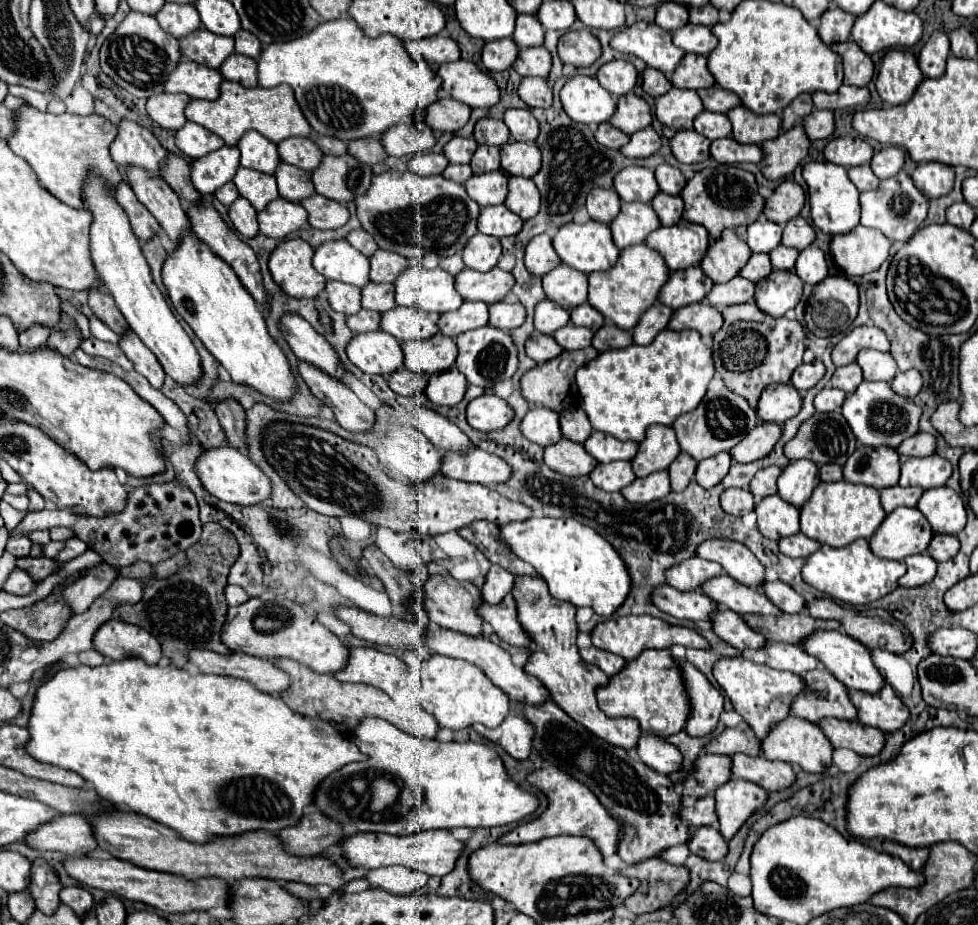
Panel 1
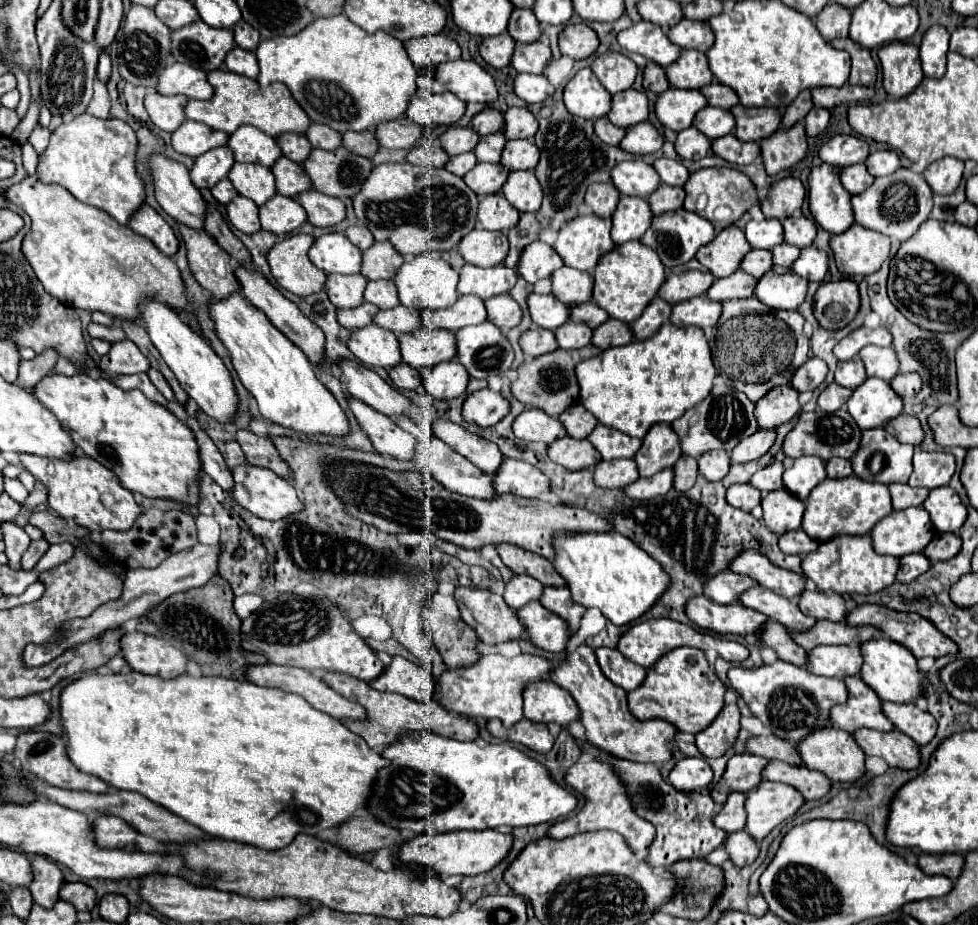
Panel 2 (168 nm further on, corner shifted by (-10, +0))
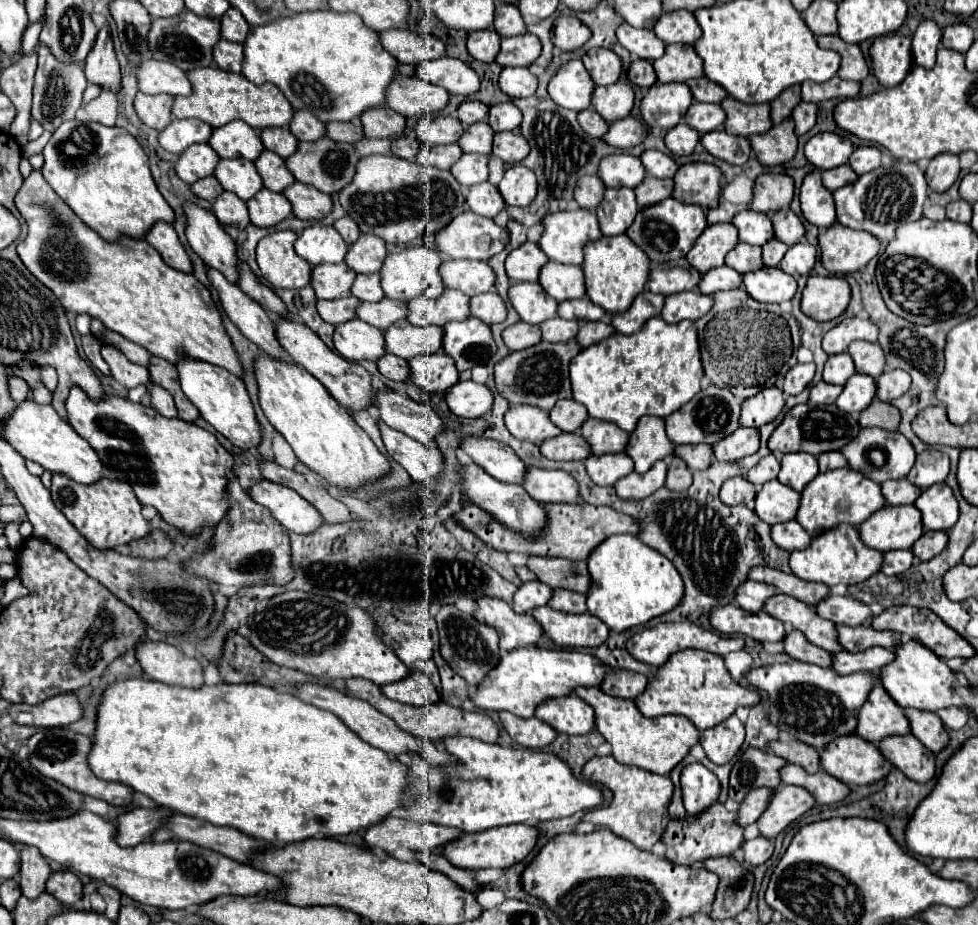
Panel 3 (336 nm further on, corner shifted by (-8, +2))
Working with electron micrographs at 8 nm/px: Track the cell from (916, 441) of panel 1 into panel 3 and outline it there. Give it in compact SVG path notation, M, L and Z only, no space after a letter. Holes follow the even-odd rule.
M875 398L875 402L871 402L871 406L861 412L859 424L877 426L883 430L899 430L901 412L893 404L887 404L887 402L881 402L879 398Z

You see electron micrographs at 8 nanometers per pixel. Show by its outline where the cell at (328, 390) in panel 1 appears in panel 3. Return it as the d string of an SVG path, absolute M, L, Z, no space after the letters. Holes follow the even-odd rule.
M377 420L377 424L389 456L399 462L413 480L431 484L435 478L439 478L443 458L435 446L427 448L421 442L415 442L415 438L407 438L405 434L391 430L383 420Z

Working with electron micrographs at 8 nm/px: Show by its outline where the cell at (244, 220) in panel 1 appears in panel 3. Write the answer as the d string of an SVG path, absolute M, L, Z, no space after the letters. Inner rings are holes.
M223 192L215 198L213 202L213 214L217 216L217 220L225 226L235 226L239 230L249 226L249 212L247 212L247 204L235 196L233 192Z

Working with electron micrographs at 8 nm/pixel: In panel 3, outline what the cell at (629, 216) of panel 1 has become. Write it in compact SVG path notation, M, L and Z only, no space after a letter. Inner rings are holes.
M607 188L603 202L597 206L603 236L625 234L637 212L639 206L631 188Z

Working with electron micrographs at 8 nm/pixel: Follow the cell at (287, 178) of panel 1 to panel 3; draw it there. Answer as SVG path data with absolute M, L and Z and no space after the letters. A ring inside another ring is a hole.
M265 150L255 160L255 166L257 166L259 174L263 176L263 182L265 182L267 190L283 192L287 186L291 186L295 182L293 174L285 166L285 160L279 154L271 152L271 150Z

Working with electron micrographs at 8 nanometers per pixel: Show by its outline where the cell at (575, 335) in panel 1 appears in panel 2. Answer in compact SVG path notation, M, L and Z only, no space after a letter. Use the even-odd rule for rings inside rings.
M567 322L555 330L555 338L559 348L571 350L571 348L583 348L585 344L591 342L593 330L587 324L577 324L577 322Z

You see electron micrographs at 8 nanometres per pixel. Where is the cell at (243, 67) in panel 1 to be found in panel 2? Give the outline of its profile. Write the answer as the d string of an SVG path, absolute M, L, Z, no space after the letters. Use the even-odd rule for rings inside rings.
M235 46L225 56L225 66L227 66L227 70L231 70L235 74L243 74L247 78L257 78L257 58L249 50Z

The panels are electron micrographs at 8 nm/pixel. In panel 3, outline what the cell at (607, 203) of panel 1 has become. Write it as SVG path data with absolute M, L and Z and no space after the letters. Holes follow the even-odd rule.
M583 176L575 188L575 200L581 208L595 210L599 202L603 202L603 190L607 188L599 176Z

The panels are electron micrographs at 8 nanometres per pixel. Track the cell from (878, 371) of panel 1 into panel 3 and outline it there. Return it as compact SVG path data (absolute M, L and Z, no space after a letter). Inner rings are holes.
M851 342L849 350L851 358L855 360L855 368L859 374L869 374L873 378L879 378L885 370L885 354L879 344L873 342Z

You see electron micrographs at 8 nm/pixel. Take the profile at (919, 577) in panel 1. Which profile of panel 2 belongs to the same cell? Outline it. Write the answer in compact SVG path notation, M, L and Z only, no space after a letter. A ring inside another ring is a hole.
M921 552L917 554L909 554L909 556L901 556L899 558L899 572L897 572L897 582L909 582L915 580L921 572L925 572L925 568L929 568L929 558Z

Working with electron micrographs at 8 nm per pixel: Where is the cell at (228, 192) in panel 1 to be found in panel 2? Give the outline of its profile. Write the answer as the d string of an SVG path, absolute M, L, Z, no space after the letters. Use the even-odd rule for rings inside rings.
M223 178L223 180L219 180L219 182L211 188L211 194L213 194L213 198L215 198L219 204L227 204L227 202L237 194L237 190L233 188L233 184L229 184L227 178Z

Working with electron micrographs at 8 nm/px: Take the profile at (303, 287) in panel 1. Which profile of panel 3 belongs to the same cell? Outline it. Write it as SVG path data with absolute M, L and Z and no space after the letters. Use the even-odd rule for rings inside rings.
M293 230L273 232L257 244L257 264L275 288L303 288L311 282L313 266L295 252Z

